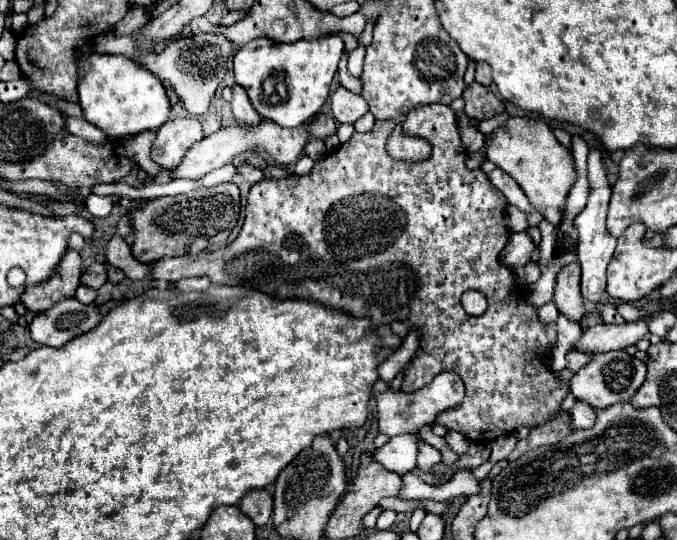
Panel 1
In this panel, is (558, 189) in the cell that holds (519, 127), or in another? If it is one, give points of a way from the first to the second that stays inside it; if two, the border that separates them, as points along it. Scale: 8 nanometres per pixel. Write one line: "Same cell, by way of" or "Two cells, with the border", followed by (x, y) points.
Same cell, by way of (538, 186)

